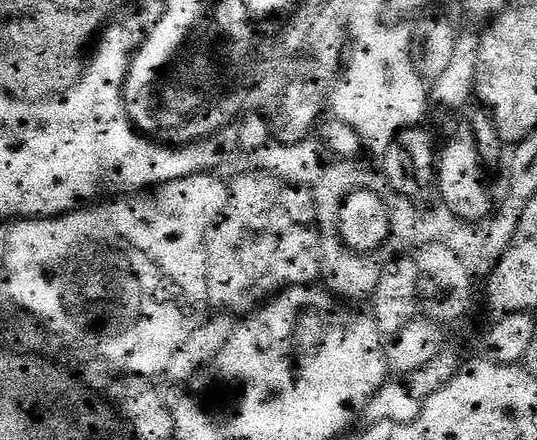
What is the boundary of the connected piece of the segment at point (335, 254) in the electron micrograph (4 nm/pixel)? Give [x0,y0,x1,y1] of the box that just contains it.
[313,159,421,305]

